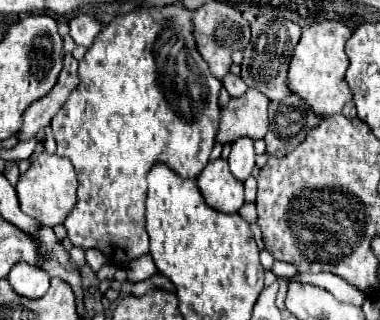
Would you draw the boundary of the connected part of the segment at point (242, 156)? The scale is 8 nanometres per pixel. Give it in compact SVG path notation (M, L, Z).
M241 137L233 143L227 161L229 161L231 173L237 179L245 181L255 167L255 159L257 159L257 155L255 155L255 147L253 147L253 139L251 137Z

